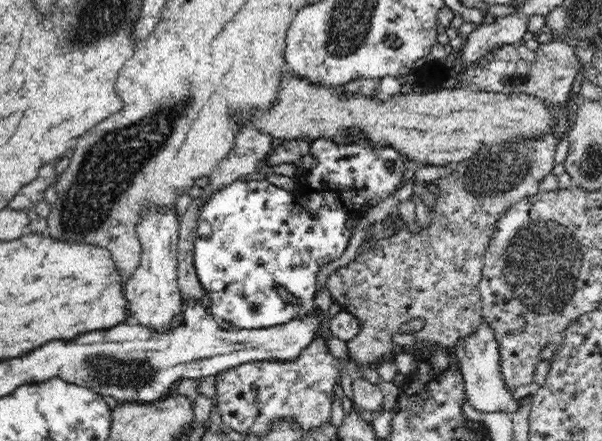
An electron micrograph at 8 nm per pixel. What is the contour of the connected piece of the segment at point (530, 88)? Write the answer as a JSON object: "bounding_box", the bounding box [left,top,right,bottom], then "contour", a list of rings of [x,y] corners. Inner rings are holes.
{"bounding_box":[460,39,581,110],"contour":[[[556,39],[550,44],[542,44],[535,51],[536,60],[534,62],[525,62],[516,56],[515,51],[510,60],[510,45],[502,45],[500,50],[496,50],[494,56],[488,58],[488,64],[484,64],[482,68],[478,66],[468,66],[464,68],[464,72],[460,74],[462,82],[472,82],[478,84],[486,91],[494,93],[522,93],[536,97],[538,101],[546,101],[547,106],[553,109],[565,110],[568,106],[568,94],[576,80],[576,75],[580,72],[581,61],[574,54],[573,44],[562,39]],[[512,62],[512,66],[510,66]]]}

